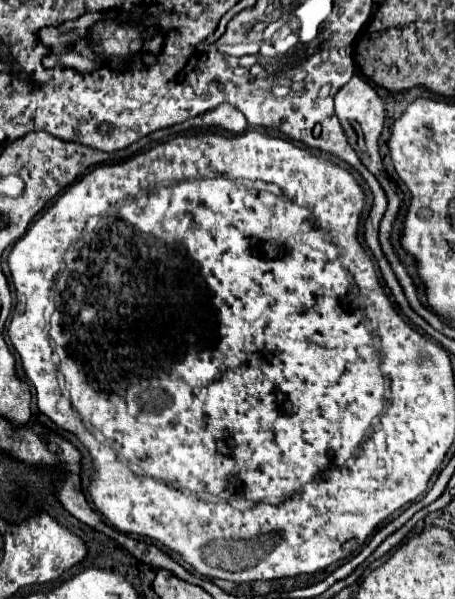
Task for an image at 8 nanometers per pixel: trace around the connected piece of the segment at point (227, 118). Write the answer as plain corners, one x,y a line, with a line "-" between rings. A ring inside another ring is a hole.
222,104
222,106
216,106
214,110
208,110
202,116
196,116
192,120
186,120
186,122
178,124
178,126
172,126
170,128
170,136
178,134
178,132
184,132
184,130
188,130
192,126
200,126
200,124
202,126
220,126
220,128
226,128
226,130
236,132
236,134
244,132
246,126
248,126
244,114
236,106

